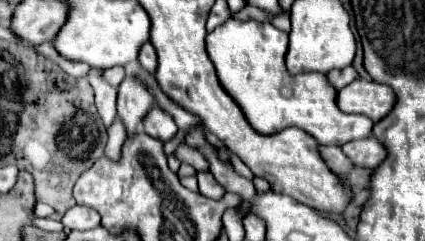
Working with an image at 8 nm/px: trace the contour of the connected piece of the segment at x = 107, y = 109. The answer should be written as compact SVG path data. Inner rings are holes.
M91 69L87 79L95 91L95 105L99 109L99 115L105 123L105 127L109 127L117 115L117 109L115 109L115 101L117 101L117 89L111 87L103 77L101 77L101 69Z

